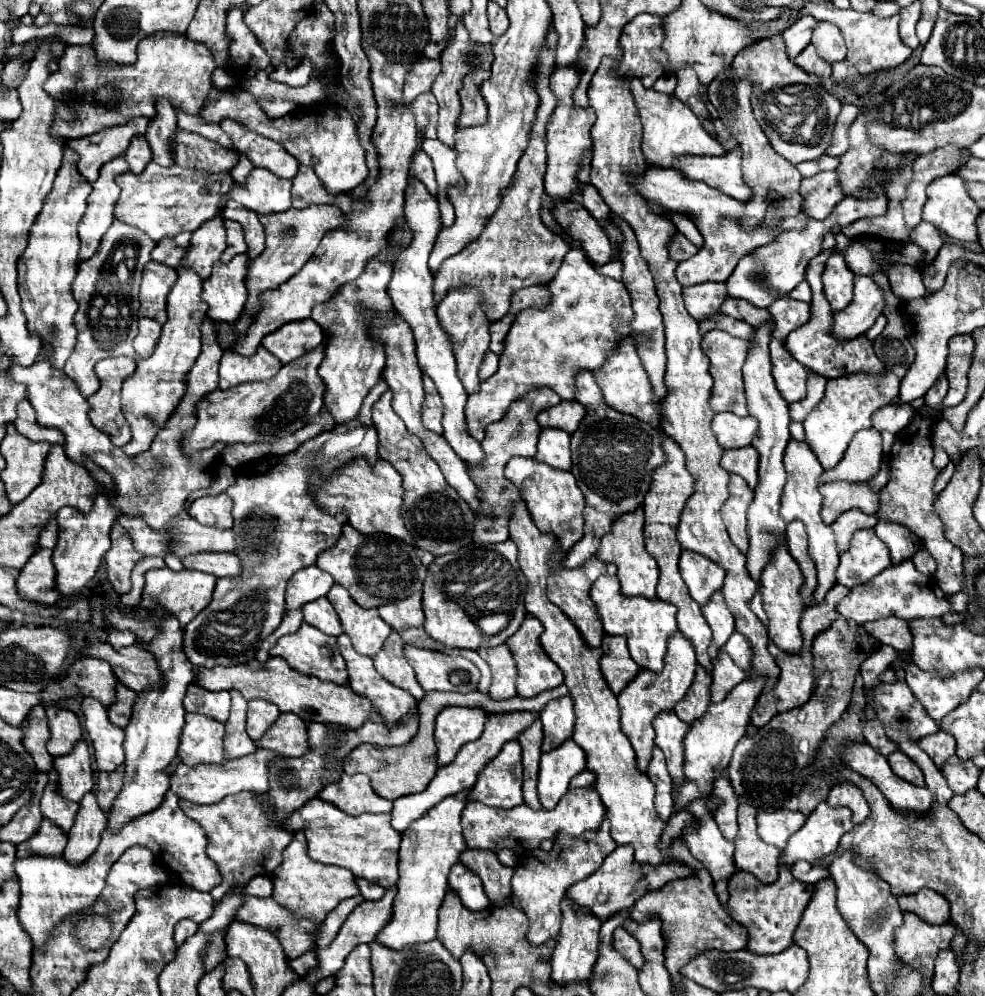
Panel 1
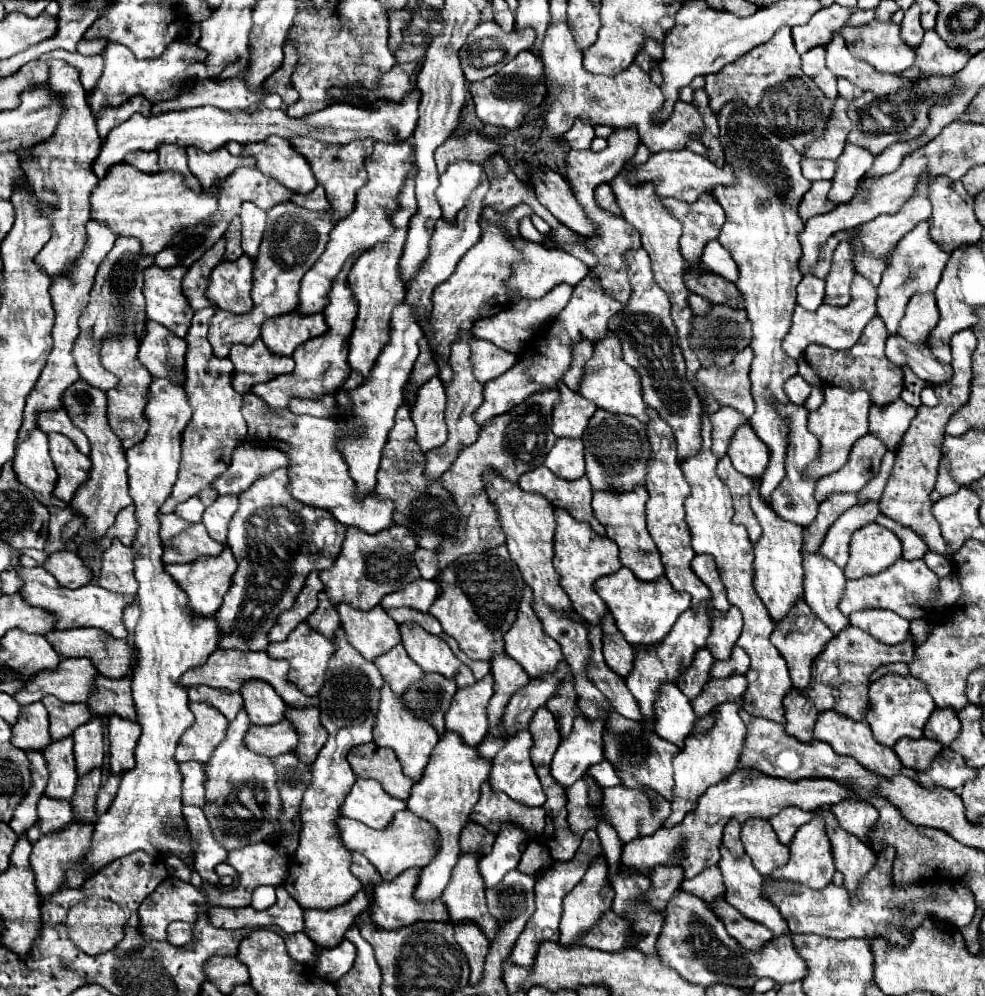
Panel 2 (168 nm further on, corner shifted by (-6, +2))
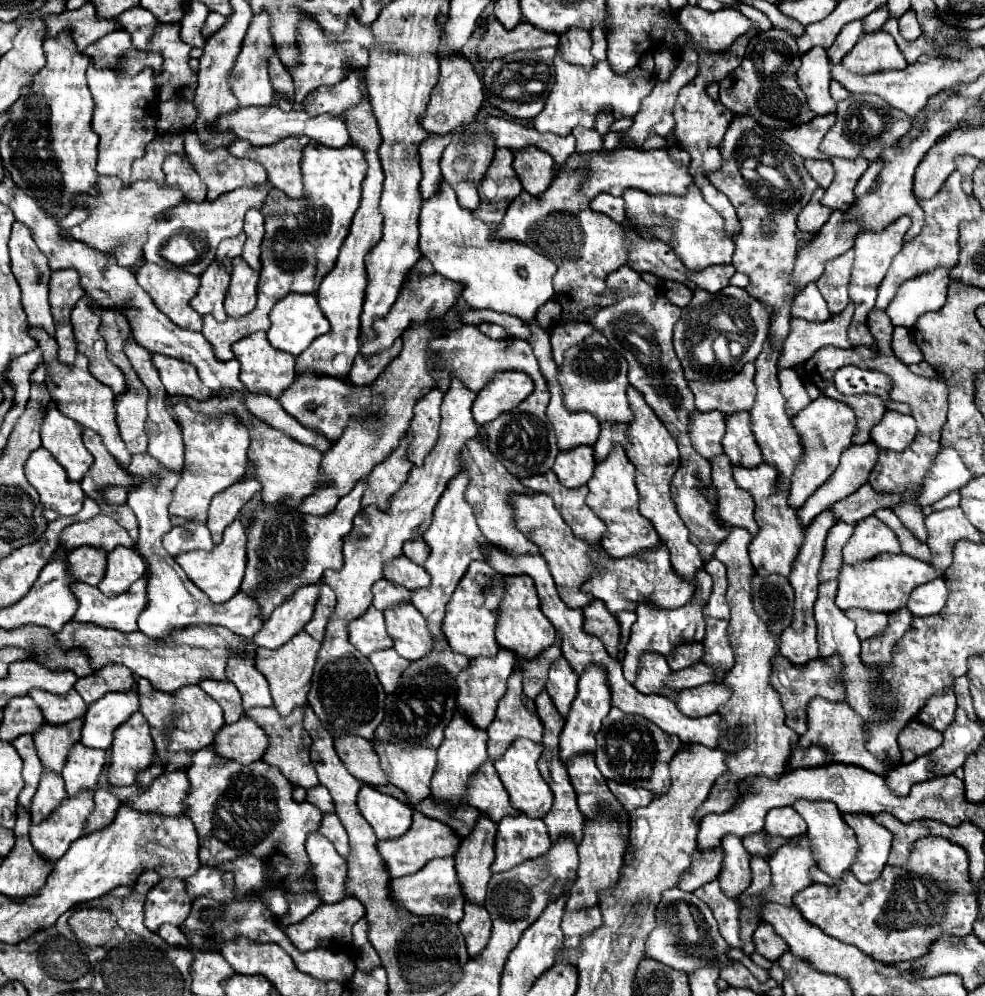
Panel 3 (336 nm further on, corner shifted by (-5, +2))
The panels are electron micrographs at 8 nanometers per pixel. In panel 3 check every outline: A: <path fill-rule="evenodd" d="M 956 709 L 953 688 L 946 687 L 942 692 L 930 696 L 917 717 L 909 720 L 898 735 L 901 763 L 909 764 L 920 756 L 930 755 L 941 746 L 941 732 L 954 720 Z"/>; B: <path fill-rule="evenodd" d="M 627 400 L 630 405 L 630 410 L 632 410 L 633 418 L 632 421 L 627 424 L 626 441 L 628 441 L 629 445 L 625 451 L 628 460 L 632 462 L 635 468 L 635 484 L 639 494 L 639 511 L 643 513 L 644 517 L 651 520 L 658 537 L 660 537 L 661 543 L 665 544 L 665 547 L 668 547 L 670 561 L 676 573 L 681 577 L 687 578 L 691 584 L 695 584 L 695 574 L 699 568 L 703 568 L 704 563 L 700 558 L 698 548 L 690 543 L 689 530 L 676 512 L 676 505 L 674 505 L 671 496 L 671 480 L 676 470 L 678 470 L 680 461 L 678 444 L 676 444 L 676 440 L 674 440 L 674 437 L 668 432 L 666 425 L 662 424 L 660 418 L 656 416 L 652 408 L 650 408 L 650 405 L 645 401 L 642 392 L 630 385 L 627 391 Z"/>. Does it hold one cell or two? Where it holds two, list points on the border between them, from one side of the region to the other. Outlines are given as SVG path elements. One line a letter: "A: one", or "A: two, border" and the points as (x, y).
A: two, border (917, 716), (921, 721), (940, 732)
B: one

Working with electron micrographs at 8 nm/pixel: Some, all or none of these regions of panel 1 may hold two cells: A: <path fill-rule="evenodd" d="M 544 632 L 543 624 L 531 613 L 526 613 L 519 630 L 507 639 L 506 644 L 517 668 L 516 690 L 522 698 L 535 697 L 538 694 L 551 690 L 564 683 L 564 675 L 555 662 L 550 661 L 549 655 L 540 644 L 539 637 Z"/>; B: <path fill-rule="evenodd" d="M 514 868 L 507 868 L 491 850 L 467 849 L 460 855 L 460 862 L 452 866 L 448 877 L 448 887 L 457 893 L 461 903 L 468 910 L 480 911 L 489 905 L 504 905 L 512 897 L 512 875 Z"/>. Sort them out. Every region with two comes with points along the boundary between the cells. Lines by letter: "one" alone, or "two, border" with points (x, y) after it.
A: one
B: two, border (460, 860), (480, 877), (484, 892), (492, 904)

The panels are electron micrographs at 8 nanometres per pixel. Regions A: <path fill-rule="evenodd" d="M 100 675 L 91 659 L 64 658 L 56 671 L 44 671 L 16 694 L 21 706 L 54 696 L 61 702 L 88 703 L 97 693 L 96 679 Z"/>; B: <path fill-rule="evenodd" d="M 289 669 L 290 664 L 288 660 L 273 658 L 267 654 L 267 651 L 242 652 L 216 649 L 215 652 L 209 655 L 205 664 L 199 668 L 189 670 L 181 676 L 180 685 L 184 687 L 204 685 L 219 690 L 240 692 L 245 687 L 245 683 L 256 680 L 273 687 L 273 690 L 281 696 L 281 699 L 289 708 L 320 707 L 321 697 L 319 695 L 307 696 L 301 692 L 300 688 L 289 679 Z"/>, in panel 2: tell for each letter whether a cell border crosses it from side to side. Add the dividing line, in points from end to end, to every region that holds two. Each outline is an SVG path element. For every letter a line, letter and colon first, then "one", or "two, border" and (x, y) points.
A: one
B: one

